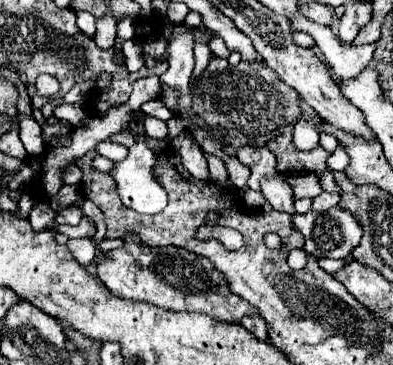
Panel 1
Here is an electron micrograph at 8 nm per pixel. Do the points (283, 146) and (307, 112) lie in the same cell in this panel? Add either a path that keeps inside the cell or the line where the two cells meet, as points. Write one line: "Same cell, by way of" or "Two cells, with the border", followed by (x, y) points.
Two cells, with the border (294, 123), (293, 141), (296, 145), (296, 148), (304, 149), (306, 151), (315, 148), (317, 145), (319, 145)

